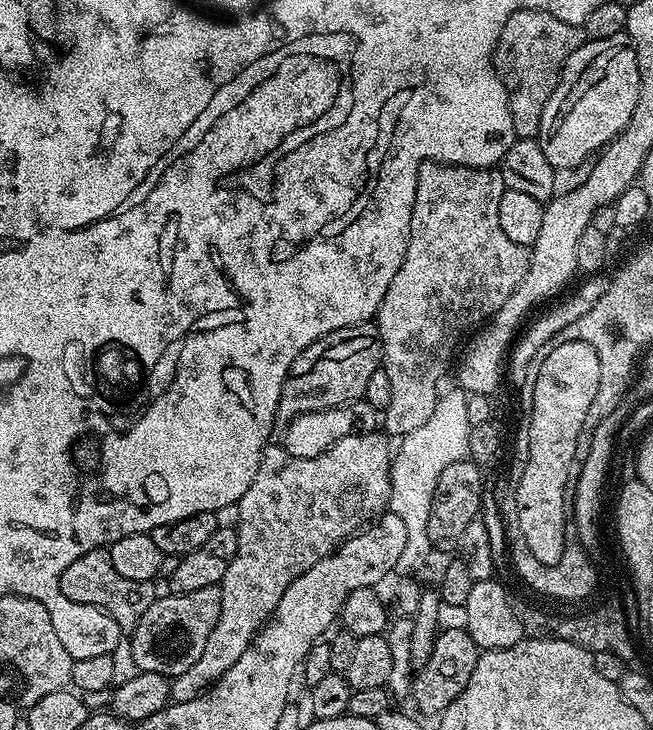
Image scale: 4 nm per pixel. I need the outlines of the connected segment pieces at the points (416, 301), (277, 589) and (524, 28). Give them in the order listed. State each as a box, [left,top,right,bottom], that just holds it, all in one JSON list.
[[374,162,529,438],[171,430,393,702],[492,8,585,139]]

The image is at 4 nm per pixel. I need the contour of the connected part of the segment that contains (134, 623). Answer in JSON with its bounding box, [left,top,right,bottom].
[60,548,158,634]

